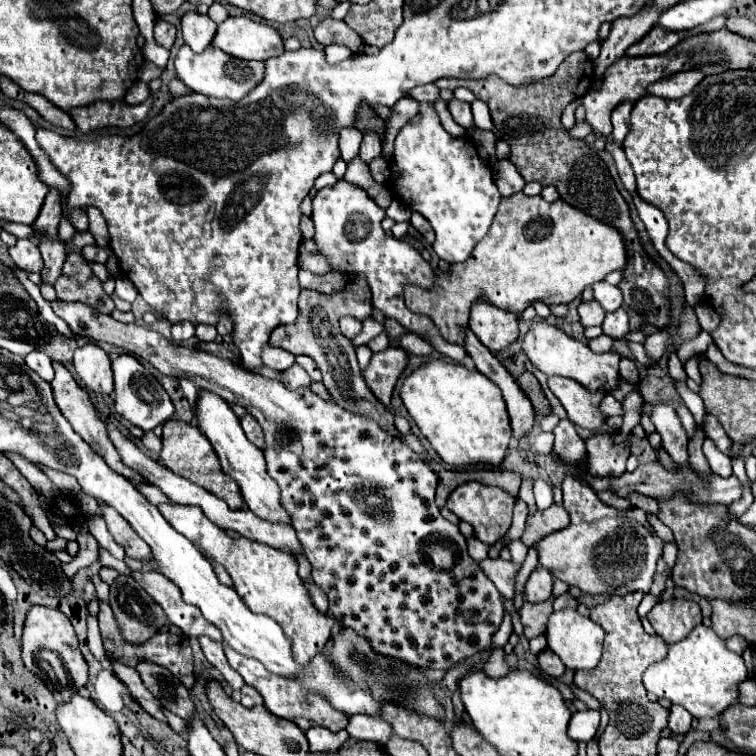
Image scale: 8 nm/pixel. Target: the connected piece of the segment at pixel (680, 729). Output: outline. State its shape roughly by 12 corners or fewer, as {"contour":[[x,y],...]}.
{"contour":[[671,706],[669,728],[685,734],[693,716],[683,706]]}

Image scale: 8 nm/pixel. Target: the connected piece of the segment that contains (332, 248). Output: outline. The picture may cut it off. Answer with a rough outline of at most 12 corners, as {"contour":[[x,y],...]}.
{"contour":[[345,180],[317,192],[317,252],[363,276],[373,308],[457,362],[463,346],[405,306],[435,272]]}

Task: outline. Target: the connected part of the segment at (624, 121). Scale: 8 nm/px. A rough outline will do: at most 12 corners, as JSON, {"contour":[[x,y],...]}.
{"contour":[[633,102],[613,110],[613,142],[623,144],[629,132],[629,112]]}

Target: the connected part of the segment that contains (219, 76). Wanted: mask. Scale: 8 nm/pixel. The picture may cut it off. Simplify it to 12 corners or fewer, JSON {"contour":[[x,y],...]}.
{"contour":[[183,44],[177,78],[193,92],[241,100],[263,78],[263,62]]}

